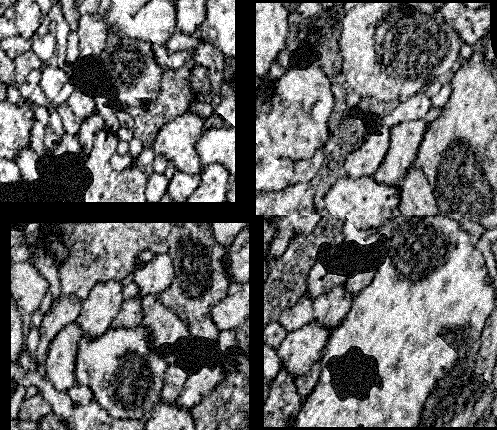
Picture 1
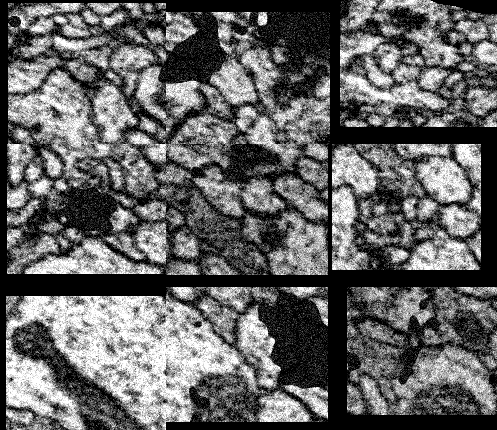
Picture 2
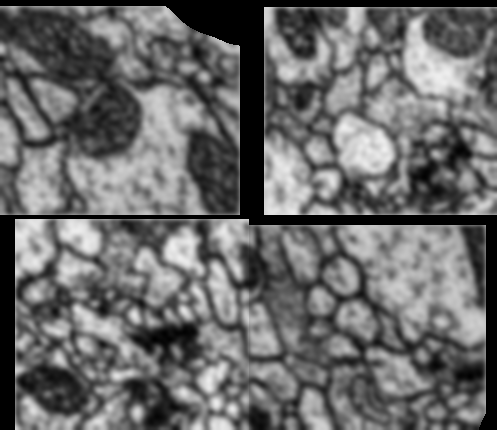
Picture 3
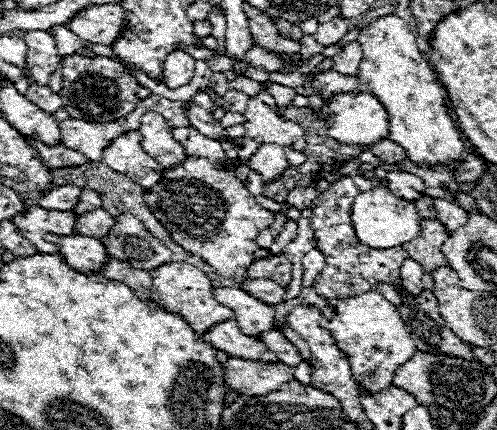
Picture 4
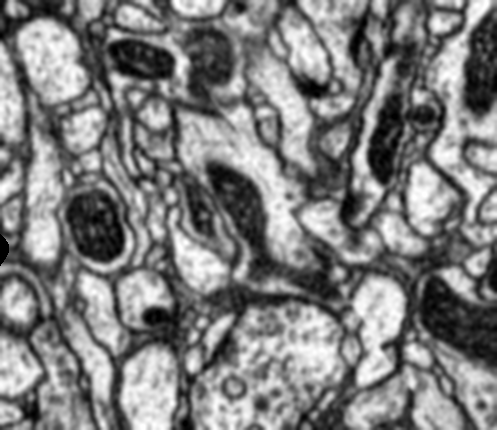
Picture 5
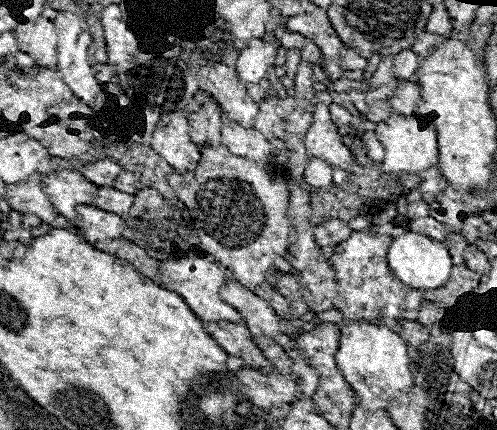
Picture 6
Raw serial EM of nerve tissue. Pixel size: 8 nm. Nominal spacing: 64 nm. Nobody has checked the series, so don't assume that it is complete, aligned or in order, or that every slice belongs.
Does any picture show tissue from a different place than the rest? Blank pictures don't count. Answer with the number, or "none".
5

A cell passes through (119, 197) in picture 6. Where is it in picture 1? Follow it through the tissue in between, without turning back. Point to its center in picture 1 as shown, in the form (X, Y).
(293, 317)

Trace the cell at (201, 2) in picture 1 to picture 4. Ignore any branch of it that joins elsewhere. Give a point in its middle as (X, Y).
(389, 152)

